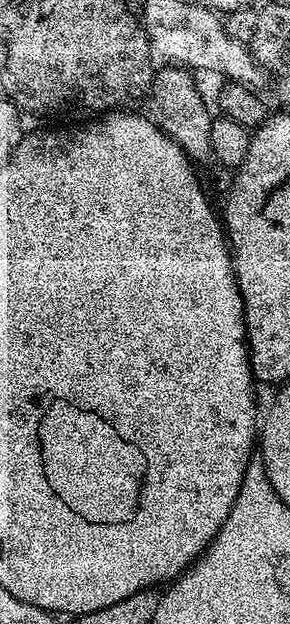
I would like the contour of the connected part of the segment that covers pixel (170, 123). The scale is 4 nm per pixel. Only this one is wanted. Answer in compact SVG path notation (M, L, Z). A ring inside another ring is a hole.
M164 66L155 73L149 96L146 100L148 104L147 113L149 119L162 129L164 133L174 142L178 143L179 148L187 154L188 158L195 163L210 160L212 150L210 146L210 128L214 119L213 113L210 114L209 108L204 104L204 100L196 89L196 84L192 75L187 69L180 66Z

